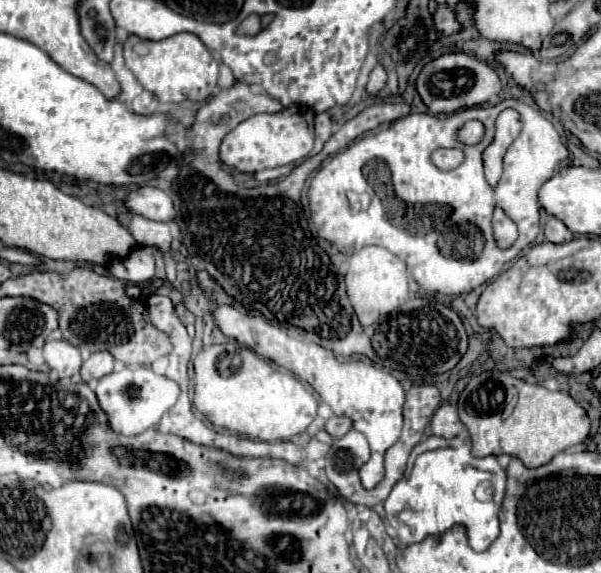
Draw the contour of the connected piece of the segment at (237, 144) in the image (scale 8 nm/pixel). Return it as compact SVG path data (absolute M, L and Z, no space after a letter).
M288 107L280 113L260 113L254 115L242 125L228 133L220 145L220 159L226 165L236 167L238 171L256 173L262 171L260 163L268 163L268 167L280 167L294 161L304 159L314 145L314 111L306 107Z

